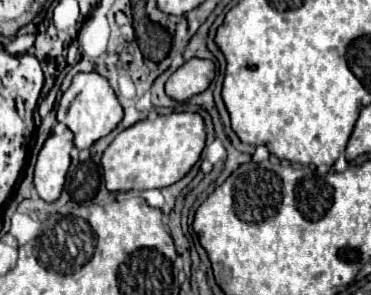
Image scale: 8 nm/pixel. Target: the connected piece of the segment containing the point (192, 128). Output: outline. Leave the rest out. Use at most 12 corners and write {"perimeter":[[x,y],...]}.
{"perimeter":[[197,112],[157,114],[103,152],[107,190],[165,188],[201,158]]}

